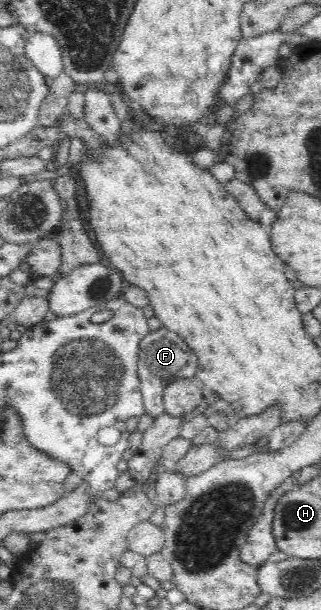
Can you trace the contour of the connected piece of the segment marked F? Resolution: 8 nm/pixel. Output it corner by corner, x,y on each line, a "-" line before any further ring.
162,326
157,330
148,332
139,345
139,378
141,381
141,392
145,403
145,412
158,419
164,415
163,391
174,379
190,379
195,377
198,367
198,356
190,349
190,346
182,340
178,334

